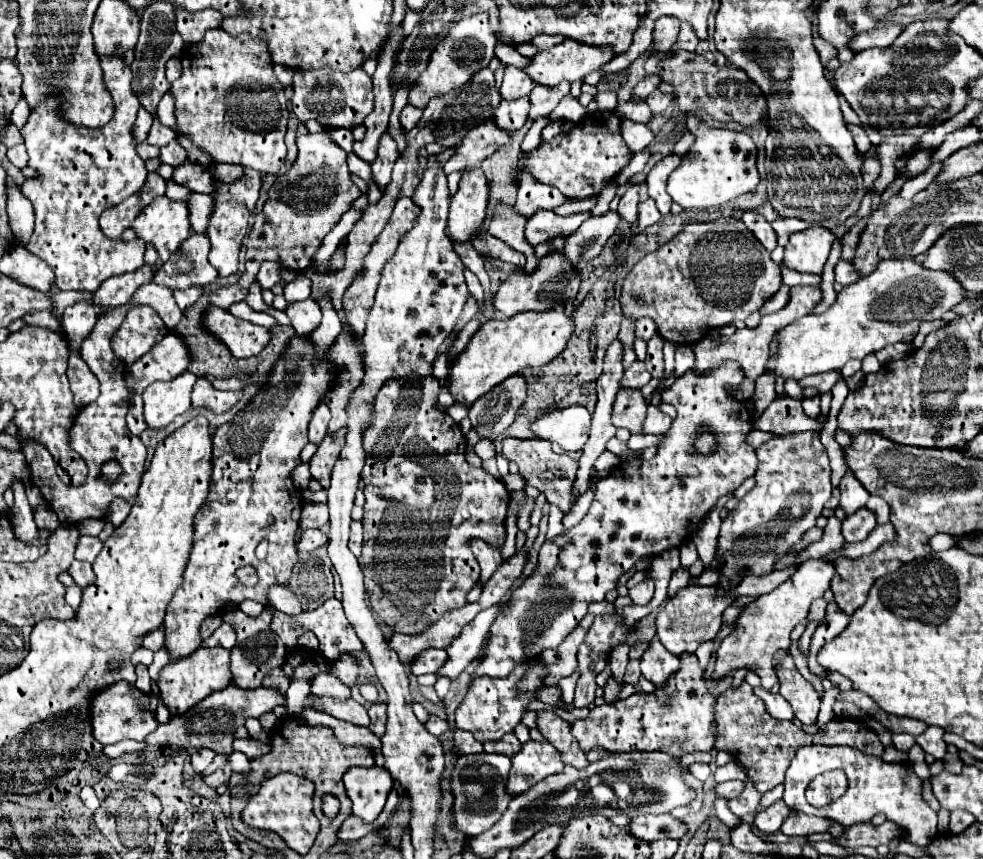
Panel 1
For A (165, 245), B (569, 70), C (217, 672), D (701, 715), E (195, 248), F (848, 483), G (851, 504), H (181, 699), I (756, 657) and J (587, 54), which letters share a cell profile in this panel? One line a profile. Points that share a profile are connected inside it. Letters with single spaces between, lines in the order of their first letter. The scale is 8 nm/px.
A
B J
C H
D
E
F G
I

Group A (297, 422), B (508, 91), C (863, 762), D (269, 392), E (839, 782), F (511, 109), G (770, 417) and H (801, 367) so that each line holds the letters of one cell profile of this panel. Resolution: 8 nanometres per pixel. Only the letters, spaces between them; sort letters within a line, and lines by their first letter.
A D
B
C
E
F
G
H

